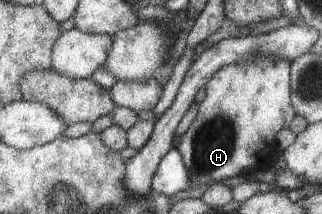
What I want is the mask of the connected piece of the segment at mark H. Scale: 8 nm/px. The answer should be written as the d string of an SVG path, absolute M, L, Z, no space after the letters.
M258 55L253 59L248 59L240 64L224 65L219 68L214 76L206 84L206 96L198 104L198 114L194 122L190 124L190 127L181 136L180 146L178 150L180 151L181 157L183 158L184 164L188 169L190 175L191 188L200 187L201 184L216 183L217 181L226 180L227 178L232 178L233 176L240 174L255 173L258 170L268 168L273 165L274 158L278 151L276 134L282 130L282 128L289 128L292 119L295 117L296 112L293 108L292 103L292 64L288 59L283 59L280 57L273 57L272 55Z

